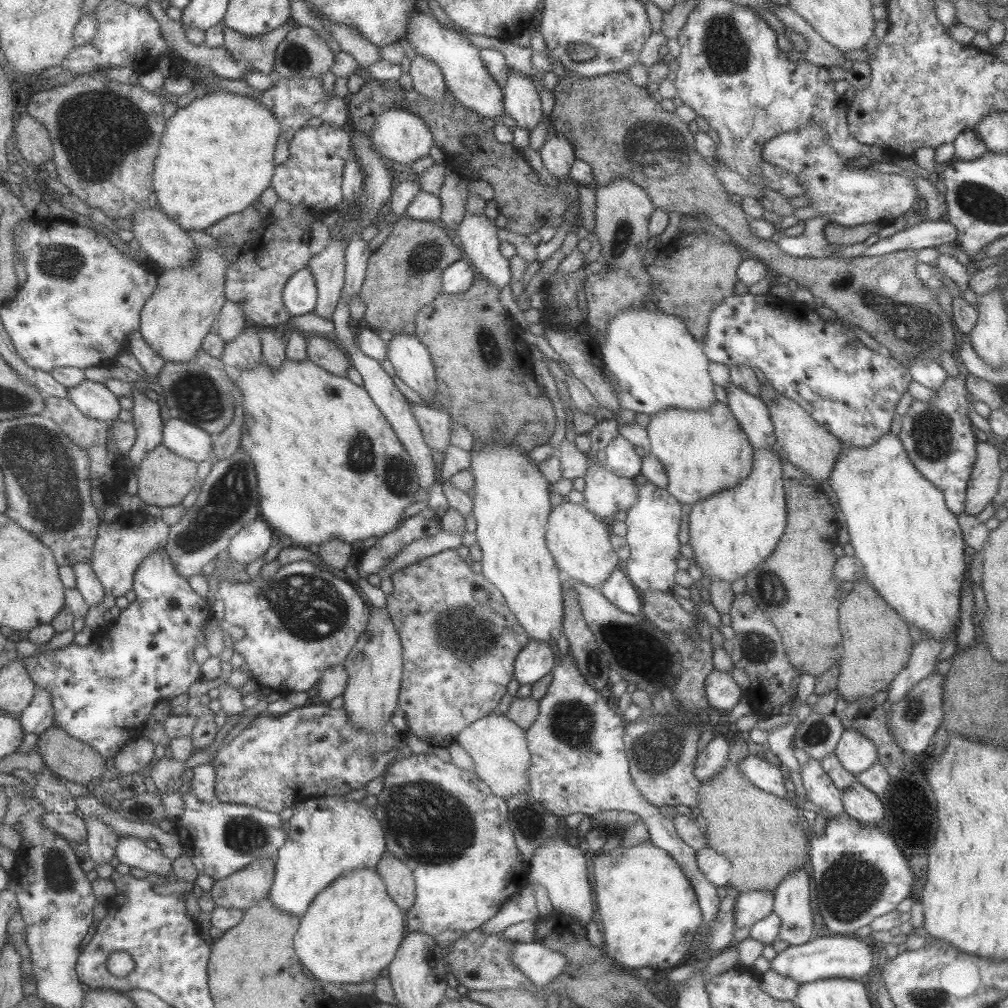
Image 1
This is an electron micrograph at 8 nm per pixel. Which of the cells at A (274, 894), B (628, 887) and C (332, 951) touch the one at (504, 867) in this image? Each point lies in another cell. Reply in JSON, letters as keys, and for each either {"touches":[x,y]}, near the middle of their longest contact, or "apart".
{"A":{"touches":[381,829]},"B":"apart","C":{"touches":[404,921]}}

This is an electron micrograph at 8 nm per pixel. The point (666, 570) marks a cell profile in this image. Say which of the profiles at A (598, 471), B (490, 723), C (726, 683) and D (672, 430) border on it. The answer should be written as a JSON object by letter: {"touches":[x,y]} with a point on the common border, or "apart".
{"A":{"touches":[636,495]},"B":"apart","C":"apart","D":{"touches":[672,496]}}

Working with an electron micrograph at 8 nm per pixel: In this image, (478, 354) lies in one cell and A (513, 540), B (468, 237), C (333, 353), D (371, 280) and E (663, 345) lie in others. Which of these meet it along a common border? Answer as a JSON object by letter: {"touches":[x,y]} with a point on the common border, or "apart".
{"A":{"touches":[501,445]},"B":{"touches":[488,281]},"C":"apart","D":{"touches":[419,308]},"E":"apart"}

